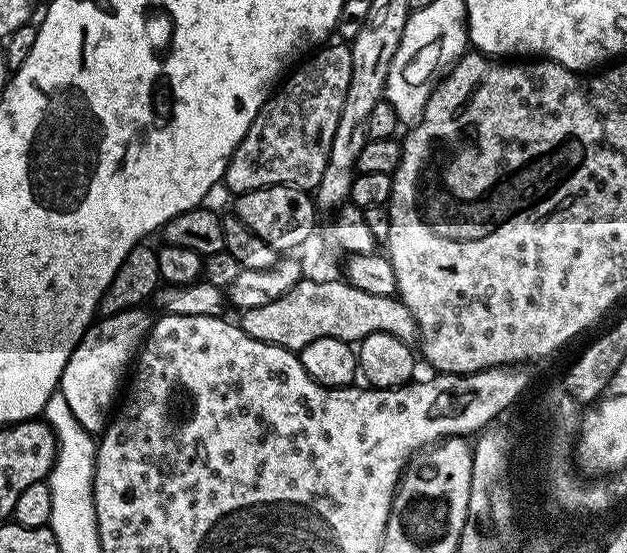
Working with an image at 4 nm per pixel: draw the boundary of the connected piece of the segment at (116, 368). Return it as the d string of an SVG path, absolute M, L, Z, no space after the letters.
M144 307L128 308L114 316L98 319L85 329L85 335L73 347L71 358L61 375L59 390L63 398L67 398L67 406L71 406L71 414L79 418L79 426L83 426L83 430L91 434L100 434L108 428L114 411L113 399L116 398L117 391L118 396L122 391L127 373L136 361L141 345L149 335L149 329L153 327L154 317L148 316L145 311Z

